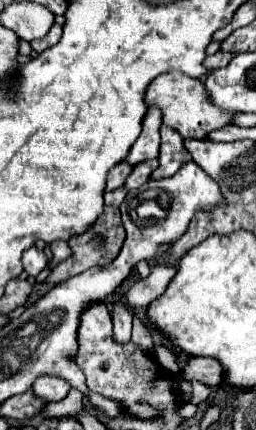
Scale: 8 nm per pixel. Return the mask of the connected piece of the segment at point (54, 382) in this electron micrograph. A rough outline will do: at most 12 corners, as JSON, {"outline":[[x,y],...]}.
{"outline":[[39,377],[35,397],[51,403],[65,399],[71,385],[59,377]]}

